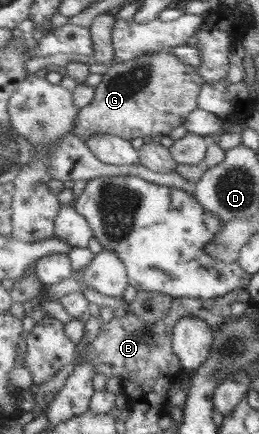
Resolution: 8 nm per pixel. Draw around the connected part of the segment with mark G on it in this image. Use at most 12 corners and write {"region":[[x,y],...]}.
{"region":[[171,52],[101,74],[72,134],[166,136],[204,83]]}

